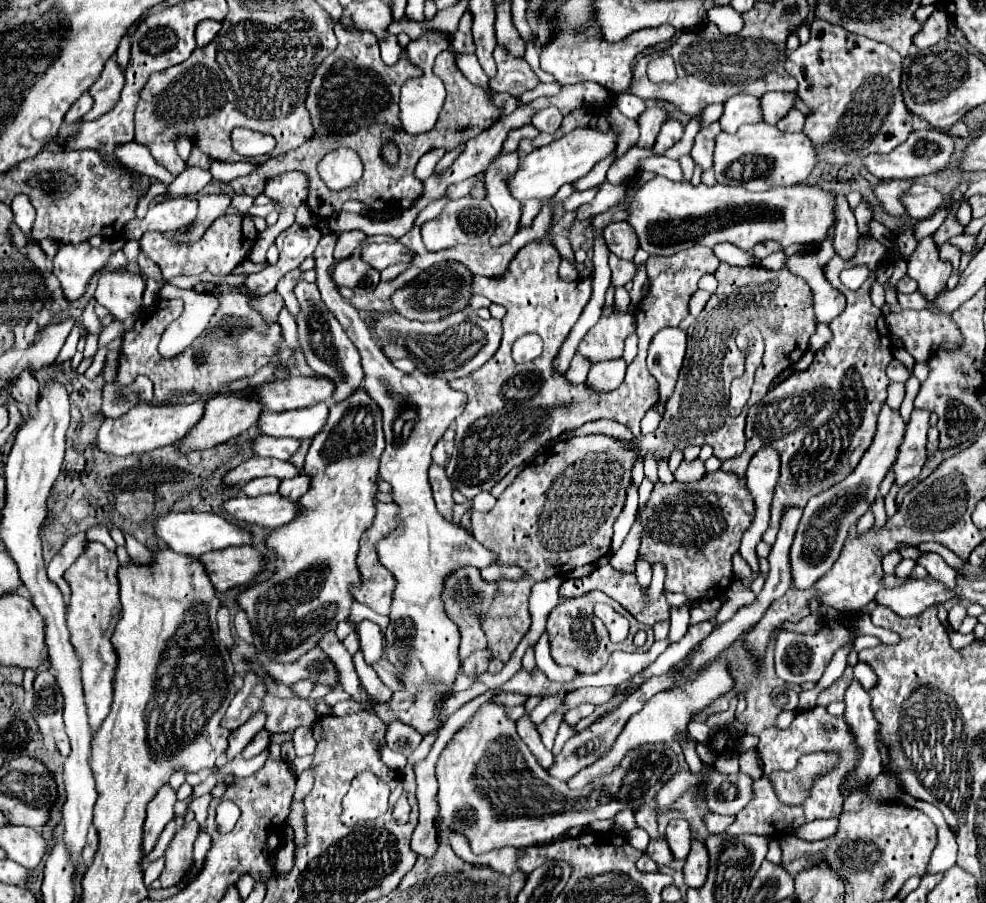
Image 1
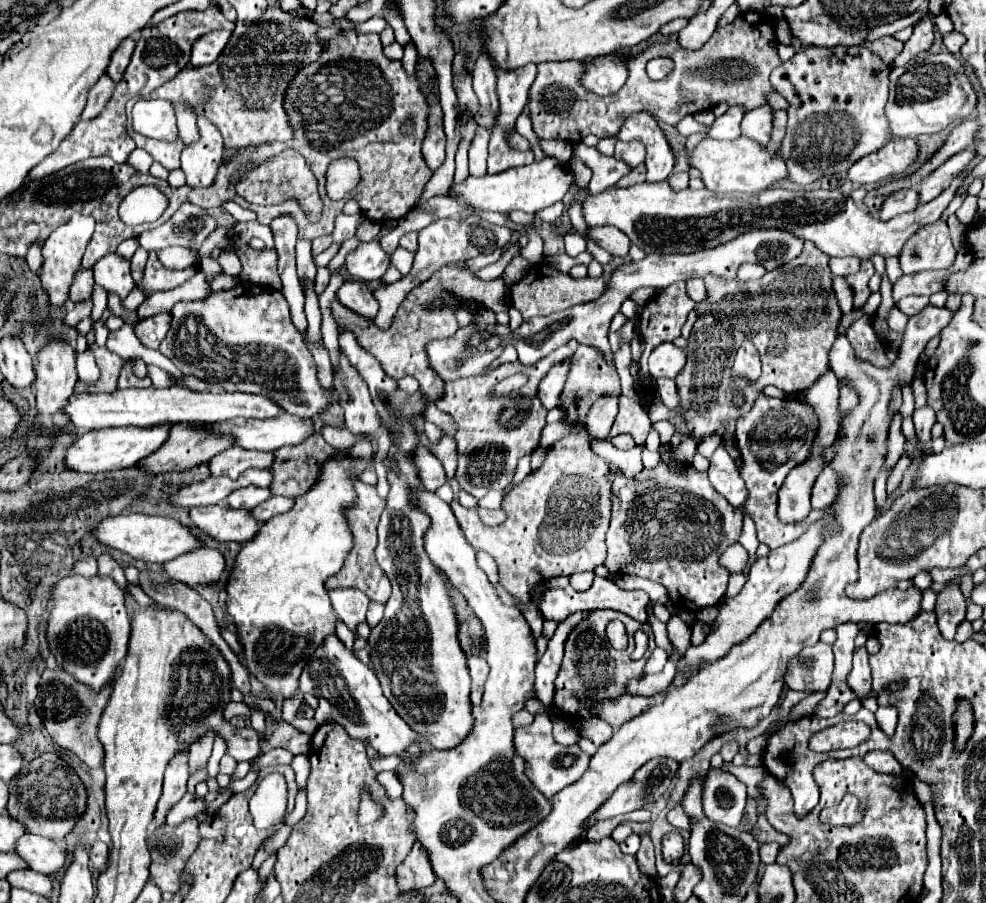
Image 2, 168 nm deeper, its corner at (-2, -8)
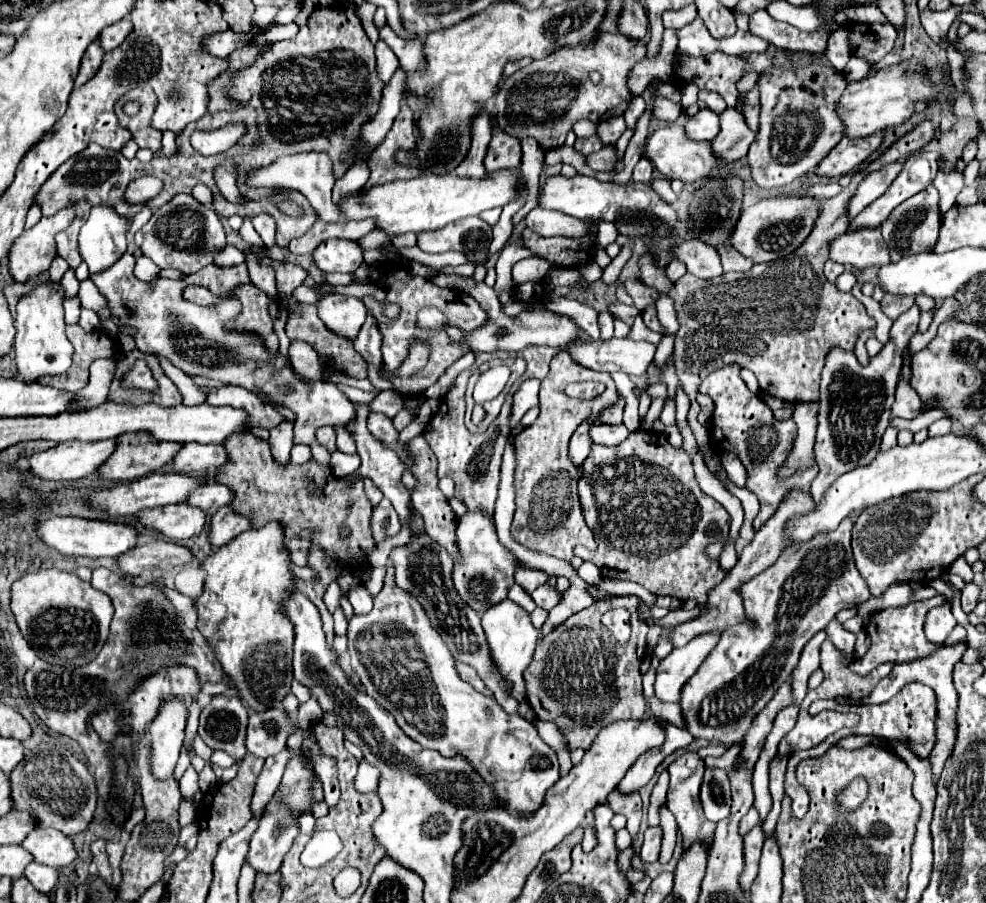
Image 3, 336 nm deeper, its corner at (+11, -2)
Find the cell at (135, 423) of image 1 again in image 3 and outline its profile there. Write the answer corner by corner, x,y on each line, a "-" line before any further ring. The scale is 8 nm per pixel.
113,439
95,443
81,443
81,441
57,443
47,451
31,455
29,471
33,477
47,481
81,479
95,473
97,467
107,461
113,449
115,449

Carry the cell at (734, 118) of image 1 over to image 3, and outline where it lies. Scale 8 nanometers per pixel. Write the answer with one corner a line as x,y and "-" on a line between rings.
701,109
685,121
685,135
693,141
711,141
719,131
719,115
711,109

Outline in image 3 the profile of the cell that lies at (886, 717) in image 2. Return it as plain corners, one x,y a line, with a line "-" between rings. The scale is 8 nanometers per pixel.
959,643
955,647
941,647
937,649
933,655
927,655
923,659
915,659
913,663
901,663
901,665
895,665
891,675
885,677
877,689
874,689
871,694
862,699
862,702
871,705
877,705
889,701
891,697
895,697
907,683
923,683
923,685
929,685
931,689
935,689
937,693
937,707
939,707
939,715
937,715
937,745
935,749
931,751
929,755
929,761
931,761
931,767
933,767
933,779
937,781
941,771
943,771
943,765
945,765
945,759
949,757
951,749
953,749
953,743
955,743
955,711
957,711
957,689
953,685
953,665
961,659
963,651
967,649
965,643

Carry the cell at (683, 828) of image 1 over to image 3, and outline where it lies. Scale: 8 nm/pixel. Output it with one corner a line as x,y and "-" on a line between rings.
649,827
645,831
645,841
641,845
639,857
645,863
655,863
659,859
659,849
661,849
661,827

